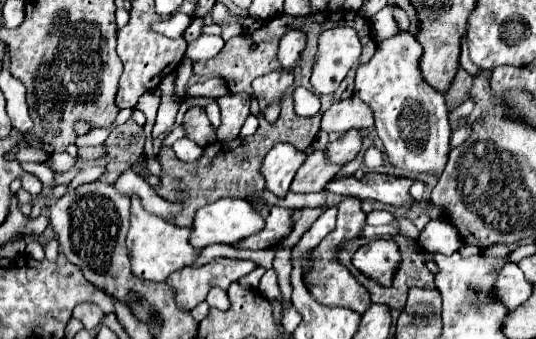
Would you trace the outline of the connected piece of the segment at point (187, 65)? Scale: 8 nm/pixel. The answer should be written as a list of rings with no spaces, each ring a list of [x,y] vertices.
[[[183,58],[179,68],[177,68],[177,80],[175,80],[175,97],[181,99],[185,95],[185,85],[189,79],[194,75],[193,68],[191,68],[191,60],[189,58]]]

